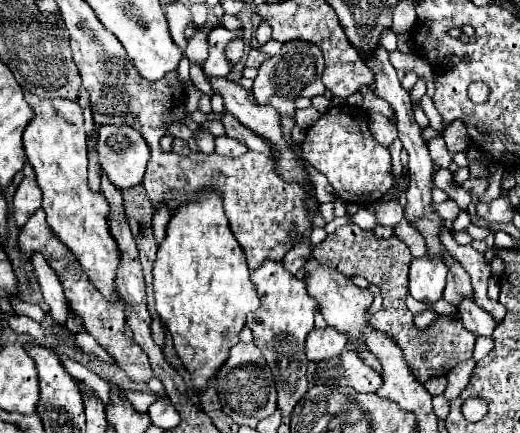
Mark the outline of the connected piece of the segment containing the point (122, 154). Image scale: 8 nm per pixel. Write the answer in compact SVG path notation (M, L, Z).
M101 126L97 138L99 164L117 188L141 184L149 162L149 146L131 126Z

